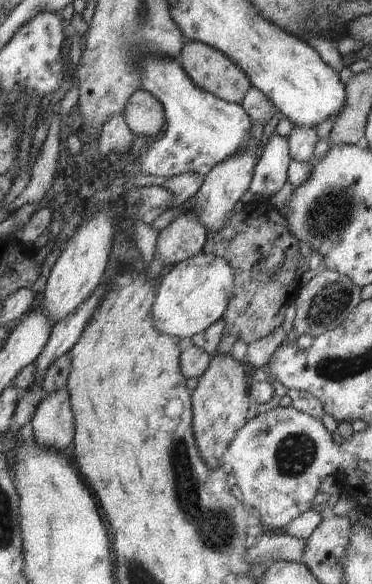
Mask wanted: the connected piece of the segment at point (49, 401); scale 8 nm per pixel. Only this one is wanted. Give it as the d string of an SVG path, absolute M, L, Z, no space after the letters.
M68 389L45 394L31 423L33 441L40 446L57 450L73 445L75 419Z

